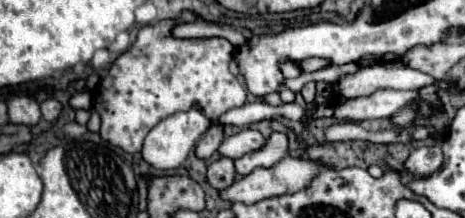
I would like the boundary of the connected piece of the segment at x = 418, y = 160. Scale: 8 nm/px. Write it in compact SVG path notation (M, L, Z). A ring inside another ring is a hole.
M432 144L432 148L430 146L416 148L404 162L404 168L416 178L426 178L432 172L436 172L440 166L442 166L442 150L438 144Z

